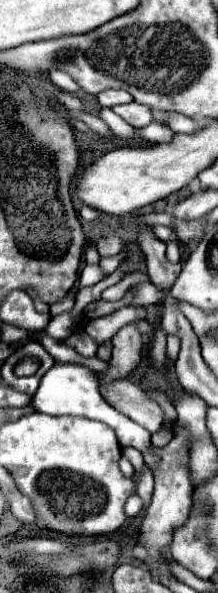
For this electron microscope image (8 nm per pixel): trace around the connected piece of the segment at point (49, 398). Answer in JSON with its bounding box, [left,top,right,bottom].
[32,363,156,469]

